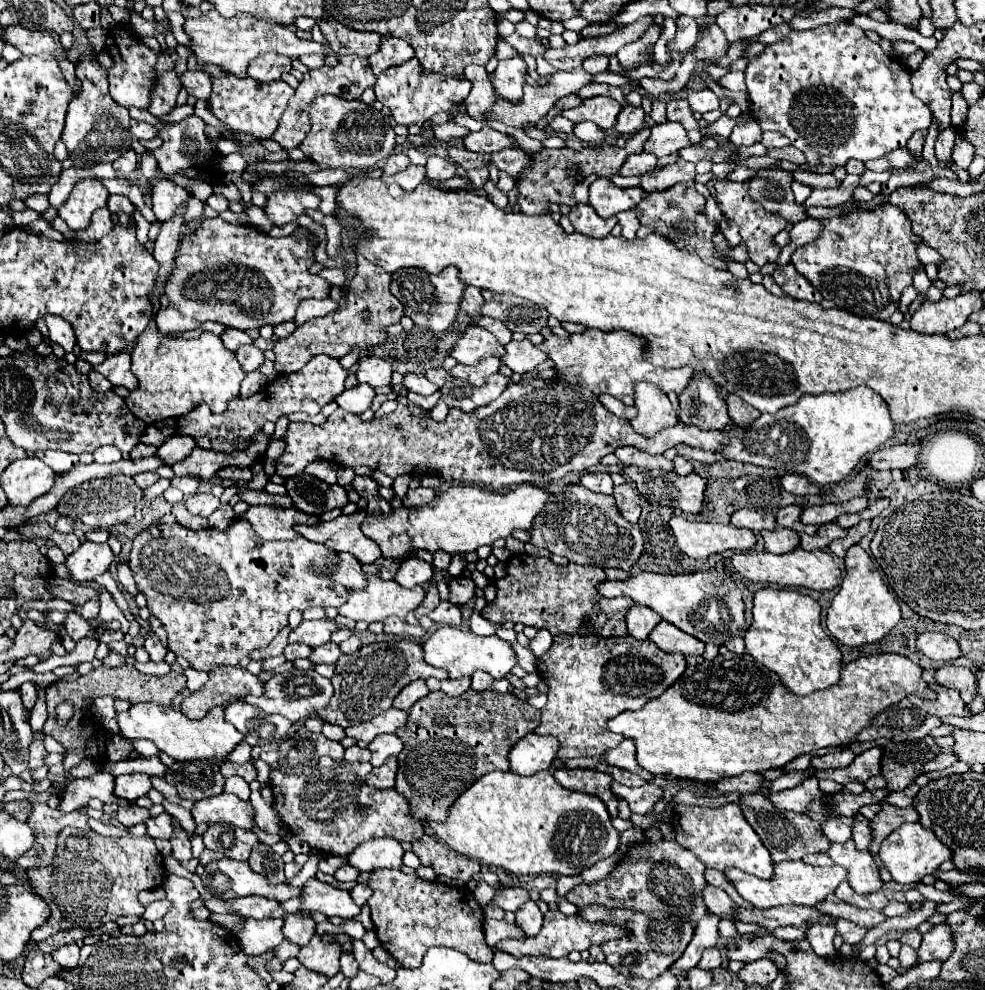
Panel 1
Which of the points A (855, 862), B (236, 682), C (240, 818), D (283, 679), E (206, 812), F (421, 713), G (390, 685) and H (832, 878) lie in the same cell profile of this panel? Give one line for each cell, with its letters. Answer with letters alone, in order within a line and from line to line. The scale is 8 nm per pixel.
A
B
C E
D
F
G
H

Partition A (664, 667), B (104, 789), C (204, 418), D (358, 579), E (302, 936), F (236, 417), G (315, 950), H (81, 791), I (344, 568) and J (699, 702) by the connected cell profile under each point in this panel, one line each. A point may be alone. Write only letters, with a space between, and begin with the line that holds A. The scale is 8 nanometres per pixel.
A
B H
C F
D I
E
G
J

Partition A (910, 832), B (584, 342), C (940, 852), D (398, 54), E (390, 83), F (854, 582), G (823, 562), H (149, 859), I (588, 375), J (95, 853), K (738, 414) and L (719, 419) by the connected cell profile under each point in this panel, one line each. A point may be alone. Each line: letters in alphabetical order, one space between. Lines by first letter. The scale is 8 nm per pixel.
A C
B I
D
E
F
G
H J
K
L

